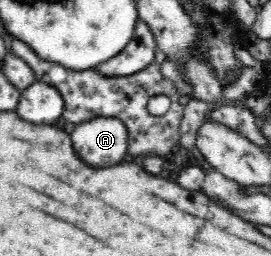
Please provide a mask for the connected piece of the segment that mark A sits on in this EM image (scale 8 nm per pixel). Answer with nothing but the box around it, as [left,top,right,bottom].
[71,117,129,166]

